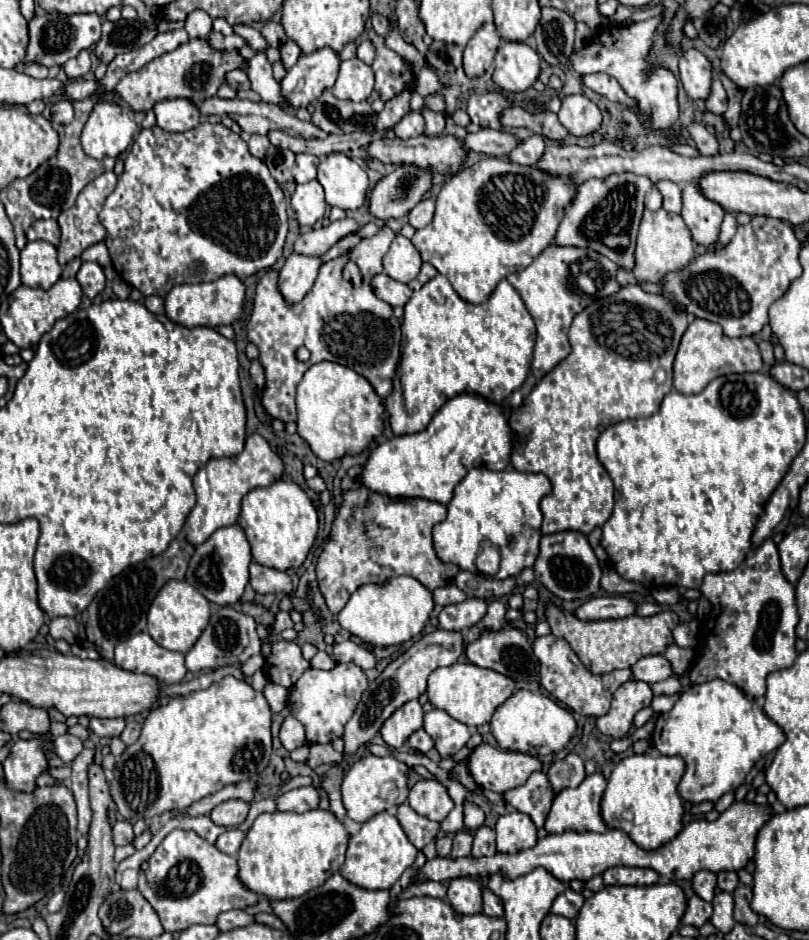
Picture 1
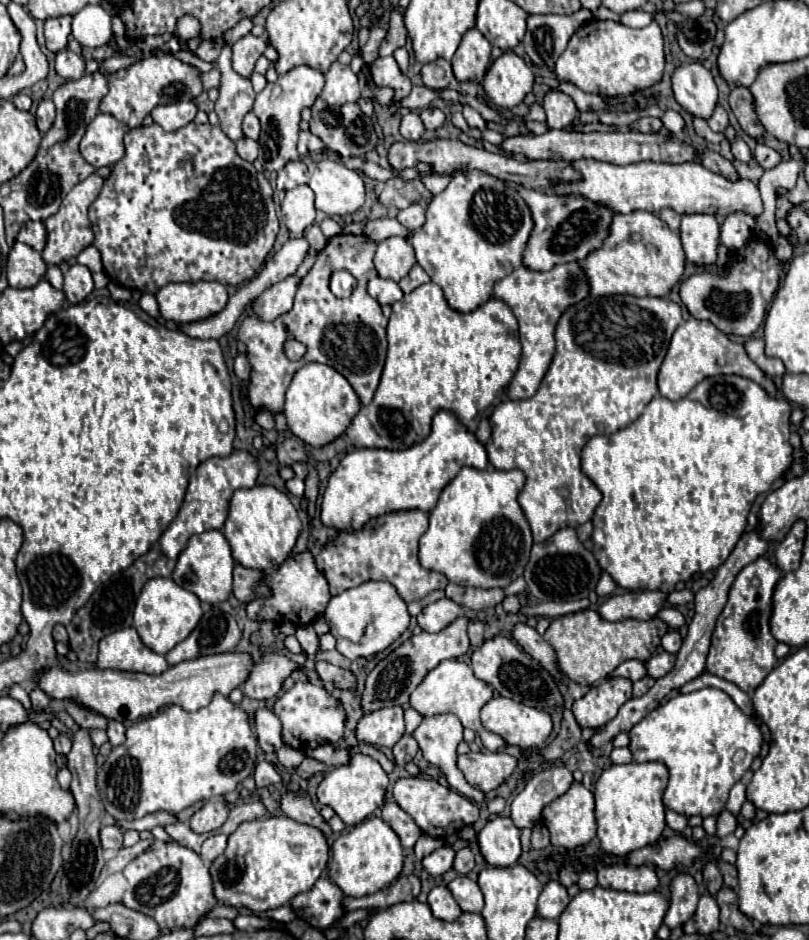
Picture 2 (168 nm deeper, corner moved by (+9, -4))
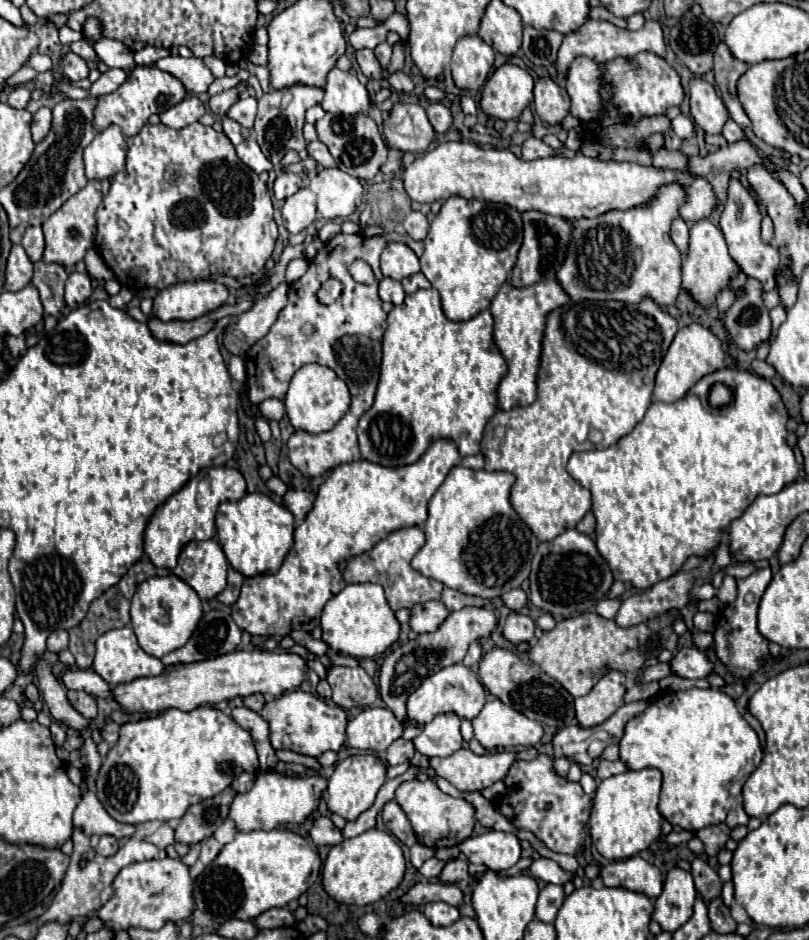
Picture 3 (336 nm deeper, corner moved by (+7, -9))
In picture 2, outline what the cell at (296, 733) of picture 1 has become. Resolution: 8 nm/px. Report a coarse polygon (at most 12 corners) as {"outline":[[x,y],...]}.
{"outline":[[256,709],[254,725],[264,753],[276,753],[284,741],[280,719]]}

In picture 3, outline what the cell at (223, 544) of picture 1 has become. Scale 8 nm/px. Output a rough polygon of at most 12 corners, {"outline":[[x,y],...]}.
{"outline":[[190,542],[174,574],[202,600],[226,588],[230,566],[220,542]]}

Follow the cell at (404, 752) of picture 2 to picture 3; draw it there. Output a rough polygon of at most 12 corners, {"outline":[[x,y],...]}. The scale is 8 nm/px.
{"outline":[[398,738],[388,750],[390,766],[410,762],[416,748],[412,742]]}

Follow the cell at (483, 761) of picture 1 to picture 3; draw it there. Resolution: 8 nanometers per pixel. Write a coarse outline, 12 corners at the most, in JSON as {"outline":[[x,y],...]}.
{"outline":[[460,748],[430,758],[438,776],[460,792],[502,780],[512,752],[476,756]]}

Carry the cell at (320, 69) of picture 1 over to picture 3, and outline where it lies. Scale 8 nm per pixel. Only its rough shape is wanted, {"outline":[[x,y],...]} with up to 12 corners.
{"outline":[[294,84],[258,98],[254,138],[278,168],[306,148],[304,112],[322,88]]}

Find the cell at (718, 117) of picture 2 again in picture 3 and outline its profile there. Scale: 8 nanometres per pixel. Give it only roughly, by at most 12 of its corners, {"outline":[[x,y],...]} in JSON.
{"outline":[[728,118],[722,136],[728,142],[744,138],[742,130],[732,118]]}

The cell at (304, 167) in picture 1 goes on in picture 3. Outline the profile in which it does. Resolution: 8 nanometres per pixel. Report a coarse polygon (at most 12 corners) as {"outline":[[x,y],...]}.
{"outline":[[285,172],[274,180],[278,200],[302,188],[298,174]]}

